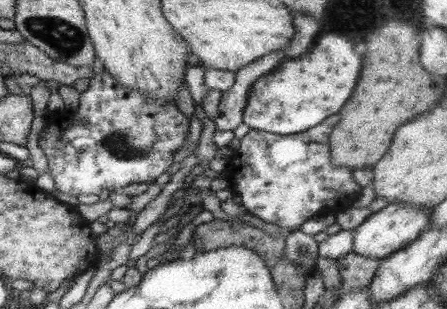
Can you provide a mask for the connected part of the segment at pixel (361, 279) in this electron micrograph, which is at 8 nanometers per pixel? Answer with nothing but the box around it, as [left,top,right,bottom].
[339,252,379,293]

